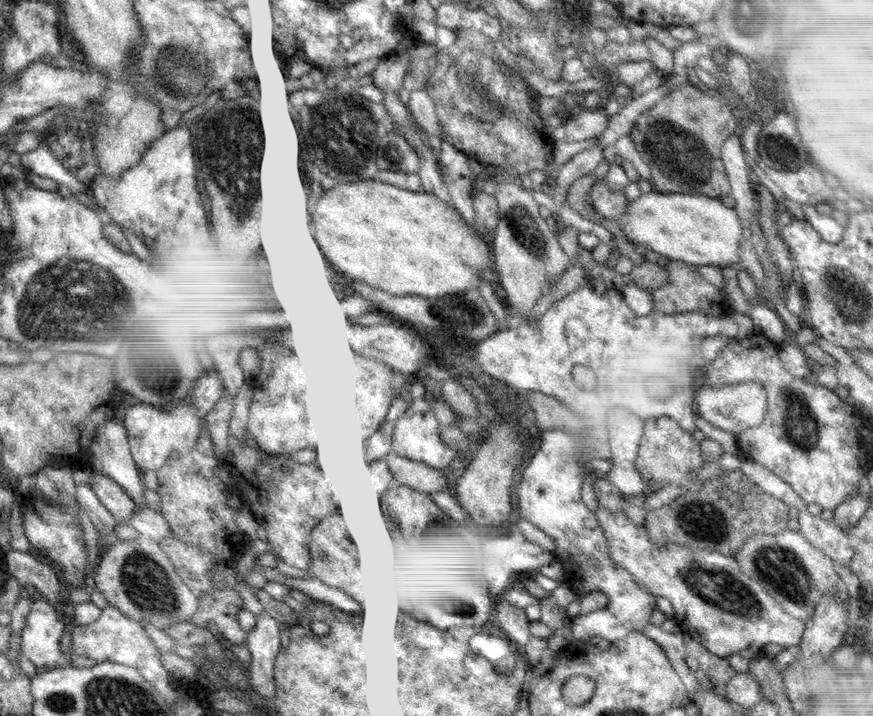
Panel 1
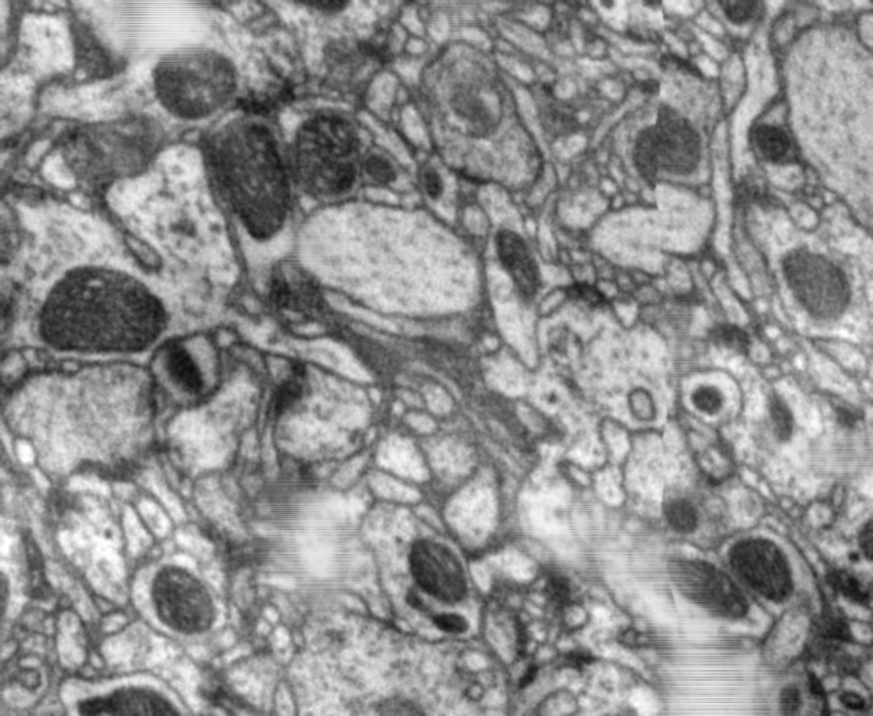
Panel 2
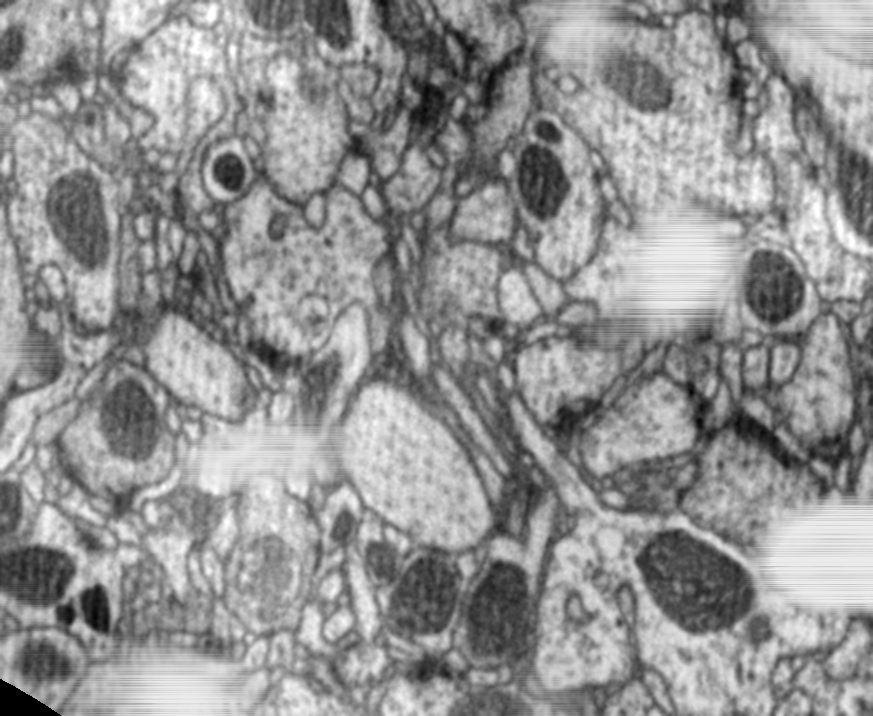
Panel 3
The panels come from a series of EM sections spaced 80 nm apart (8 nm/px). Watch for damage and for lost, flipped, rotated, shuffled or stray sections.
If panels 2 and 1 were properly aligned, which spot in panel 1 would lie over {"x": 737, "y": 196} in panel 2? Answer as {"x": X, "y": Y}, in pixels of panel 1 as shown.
{"x": 757, "y": 207}

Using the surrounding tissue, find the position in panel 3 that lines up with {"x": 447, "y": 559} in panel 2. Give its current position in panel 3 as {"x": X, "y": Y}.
{"x": 525, "y": 192}

